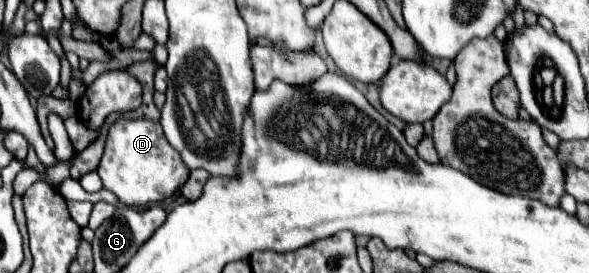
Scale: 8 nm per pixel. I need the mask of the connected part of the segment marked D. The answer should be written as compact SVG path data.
M118 120L110 126L104 156L98 166L104 188L114 192L122 204L144 206L172 196L188 178L180 154L166 142L162 126L150 120Z

